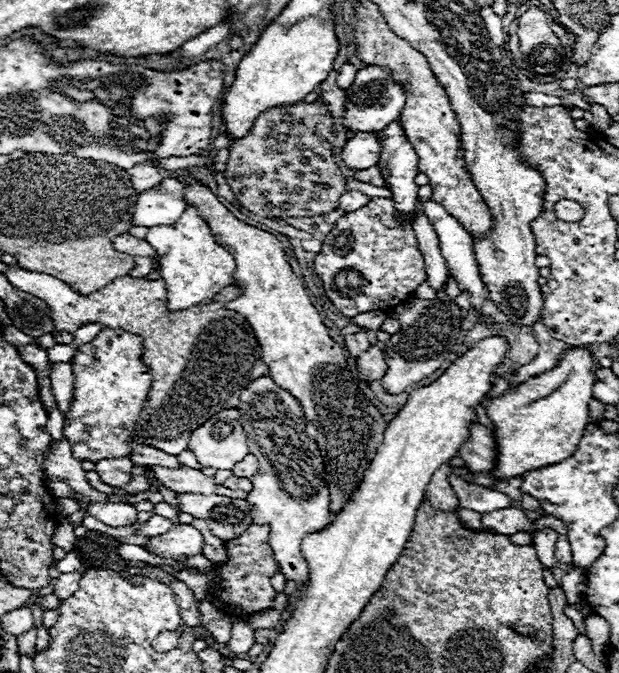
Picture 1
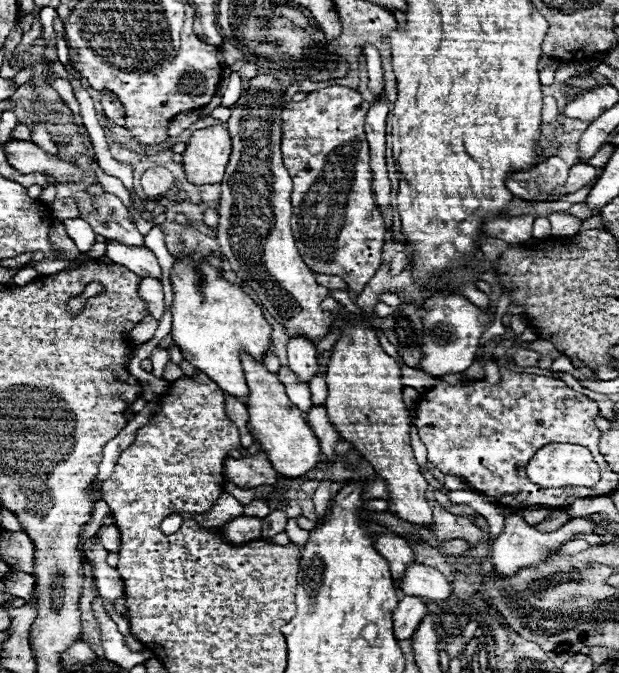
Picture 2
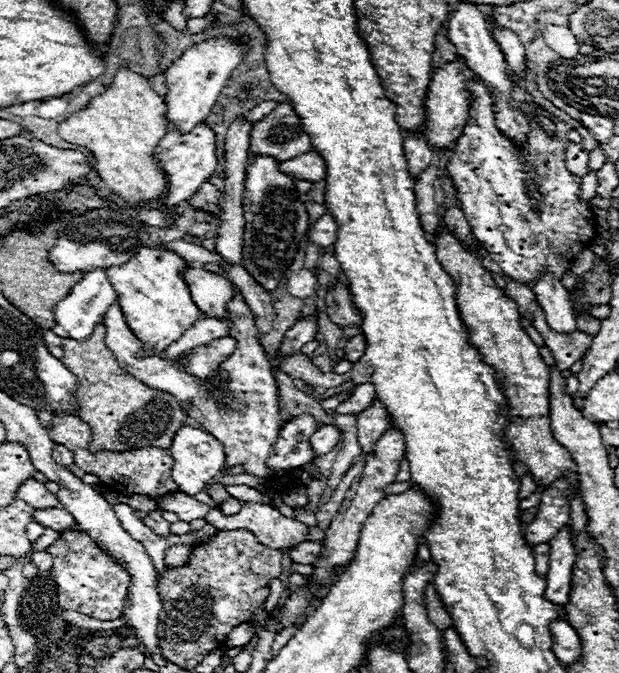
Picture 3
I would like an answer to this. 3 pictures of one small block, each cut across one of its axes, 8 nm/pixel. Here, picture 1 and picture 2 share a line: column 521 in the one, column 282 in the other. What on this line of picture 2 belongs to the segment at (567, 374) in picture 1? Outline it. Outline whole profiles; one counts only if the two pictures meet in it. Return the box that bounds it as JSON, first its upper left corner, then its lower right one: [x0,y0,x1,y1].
[242,354,320,478]

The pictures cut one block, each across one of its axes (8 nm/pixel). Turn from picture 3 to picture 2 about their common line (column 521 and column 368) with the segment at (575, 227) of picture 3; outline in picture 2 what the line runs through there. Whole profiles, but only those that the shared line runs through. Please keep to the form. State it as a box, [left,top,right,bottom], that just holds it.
[282,86,386,294]

